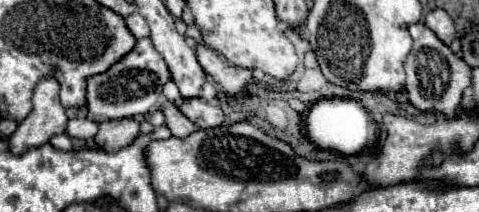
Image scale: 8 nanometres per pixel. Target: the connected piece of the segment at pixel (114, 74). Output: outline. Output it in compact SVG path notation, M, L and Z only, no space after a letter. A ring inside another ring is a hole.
M151 38L137 40L137 46L121 58L117 64L113 64L107 72L97 74L89 80L87 86L87 118L93 122L105 122L105 120L121 120L131 118L139 114L147 114L155 106L159 106L161 88L165 82L171 80L171 72L161 58L161 54L155 50Z

